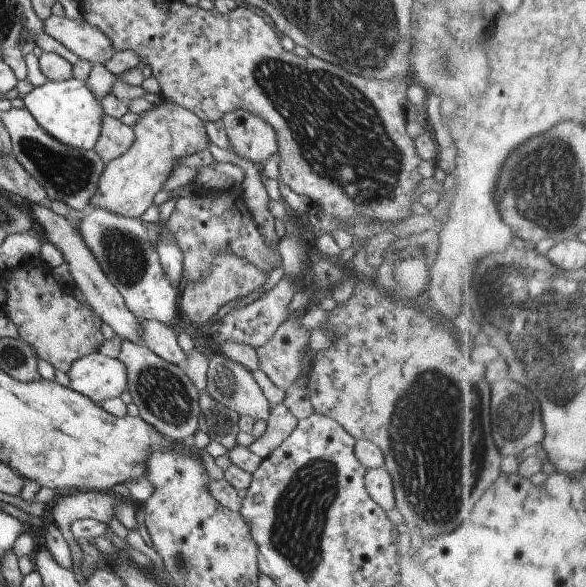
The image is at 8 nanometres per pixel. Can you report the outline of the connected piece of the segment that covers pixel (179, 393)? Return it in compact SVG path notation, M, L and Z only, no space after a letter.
M121 339L120 354L117 358L126 368L126 389L142 422L150 424L154 432L162 434L166 440L185 440L196 434L199 430L199 394L186 377L183 368L162 360L142 342Z

